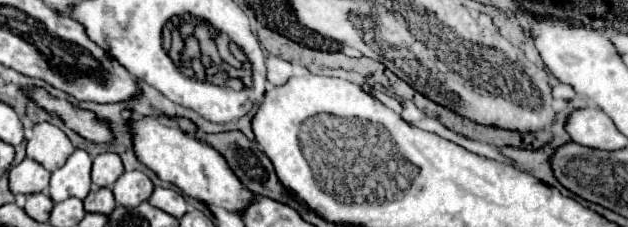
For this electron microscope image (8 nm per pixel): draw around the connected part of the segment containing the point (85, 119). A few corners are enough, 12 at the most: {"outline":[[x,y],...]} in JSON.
{"outline":[[27,89],[39,107],[57,113],[67,127],[93,143],[111,141],[109,125],[91,111]]}

